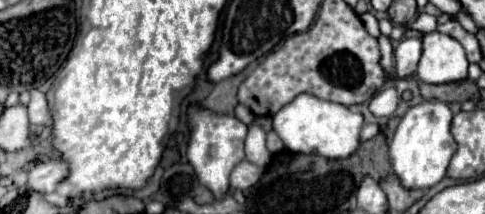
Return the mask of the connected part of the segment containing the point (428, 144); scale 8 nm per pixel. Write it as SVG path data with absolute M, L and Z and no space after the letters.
M424 101L406 111L396 127L396 133L390 143L390 163L392 173L400 179L404 189L430 189L440 183L446 175L448 163L456 151L456 141L450 133L452 111L442 101Z

